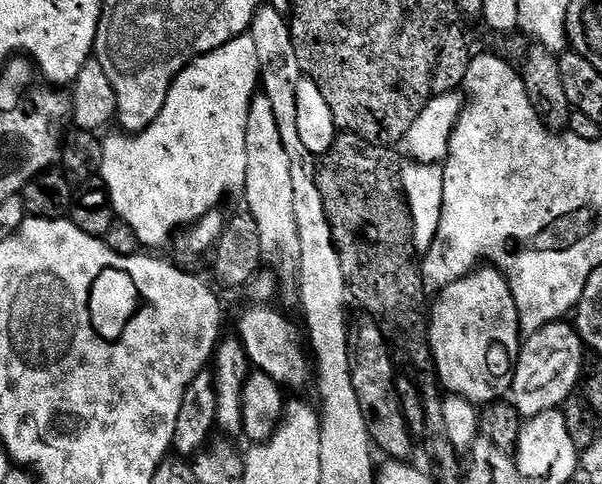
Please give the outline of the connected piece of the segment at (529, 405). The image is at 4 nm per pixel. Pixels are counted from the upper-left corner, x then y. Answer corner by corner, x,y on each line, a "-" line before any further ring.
568,321
553,322
545,326
535,336
524,339
517,364
513,372
511,401
522,419
539,416
539,412
564,407
574,397
576,388
583,378
581,365
585,362
586,347
580,336

